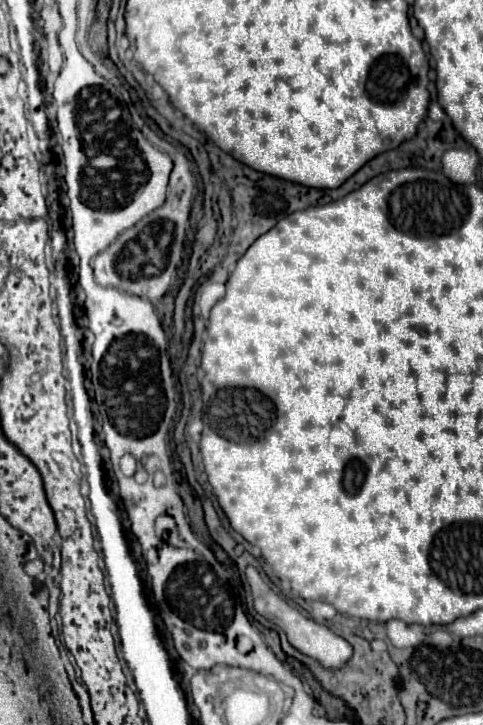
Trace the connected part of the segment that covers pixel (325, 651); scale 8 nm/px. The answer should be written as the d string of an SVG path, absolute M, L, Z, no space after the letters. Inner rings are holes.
M248 566L246 578L248 578L250 590L252 590L252 596L254 596L254 608L256 608L256 612L258 612L260 616L264 616L266 620L270 620L272 624L280 626L280 628L286 632L288 642L290 642L298 652L302 652L302 654L306 654L306 656L318 660L320 666L326 668L326 670L338 670L338 668L342 668L342 666L352 658L352 652L354 652L354 650L352 650L352 644L350 644L350 642L346 642L342 636L334 634L330 628L322 626L322 624L316 624L314 620L302 616L296 608L288 606L286 600L282 600L274 590L270 590L270 586L262 580L262 576L258 574L256 568Z

